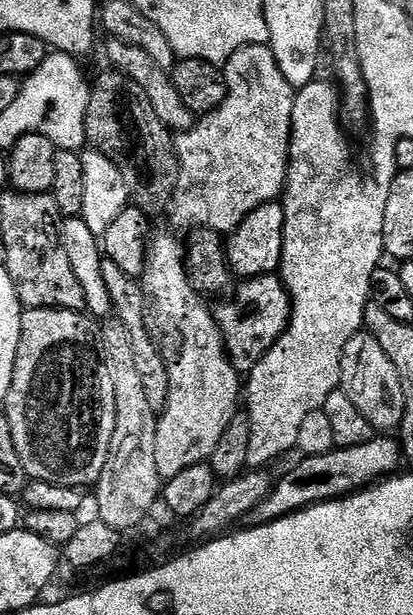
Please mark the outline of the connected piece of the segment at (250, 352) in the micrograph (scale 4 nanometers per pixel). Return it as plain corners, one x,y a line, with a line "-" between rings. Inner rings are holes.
268,275
240,280
230,297
231,301
223,301
219,306
214,306
215,322
219,325
231,365
239,374
246,375
253,367
257,367
259,360
287,330
291,322
291,296
283,286
282,277

